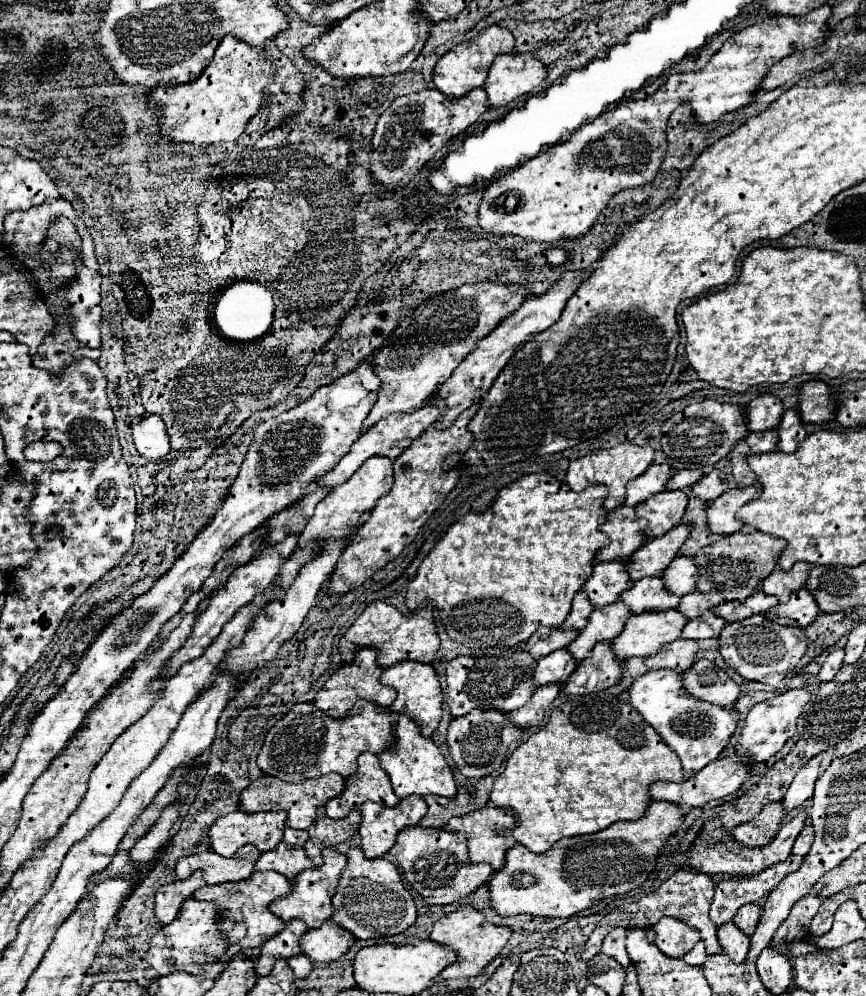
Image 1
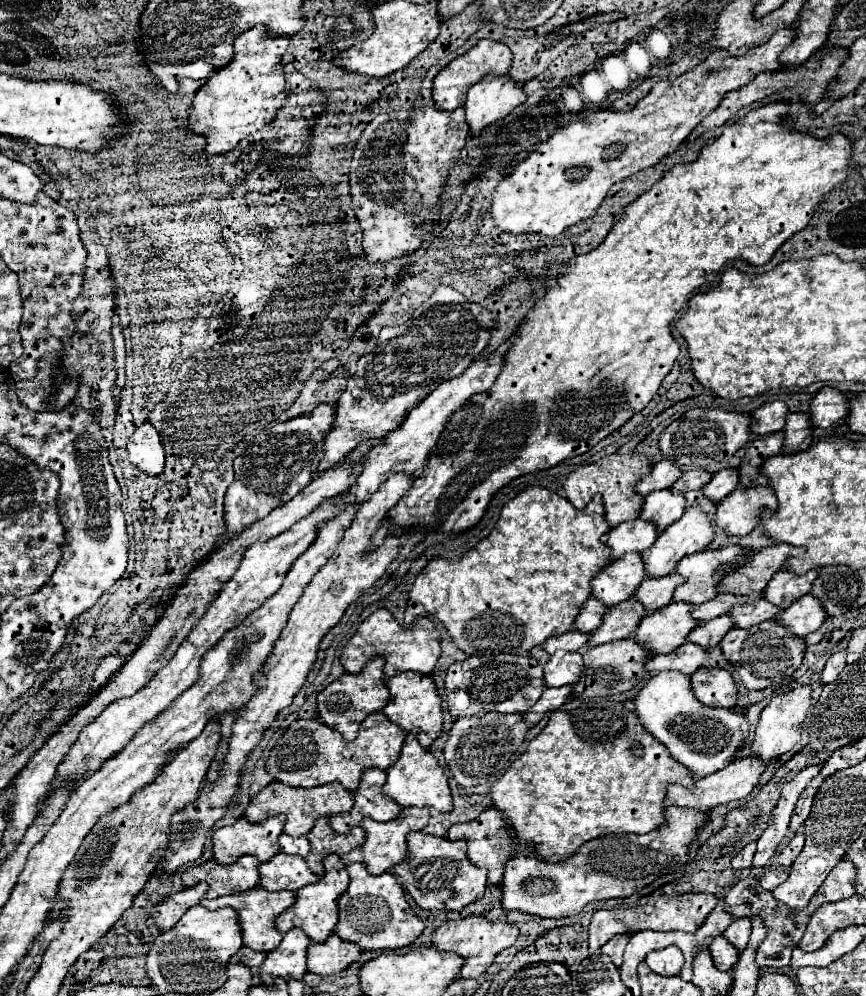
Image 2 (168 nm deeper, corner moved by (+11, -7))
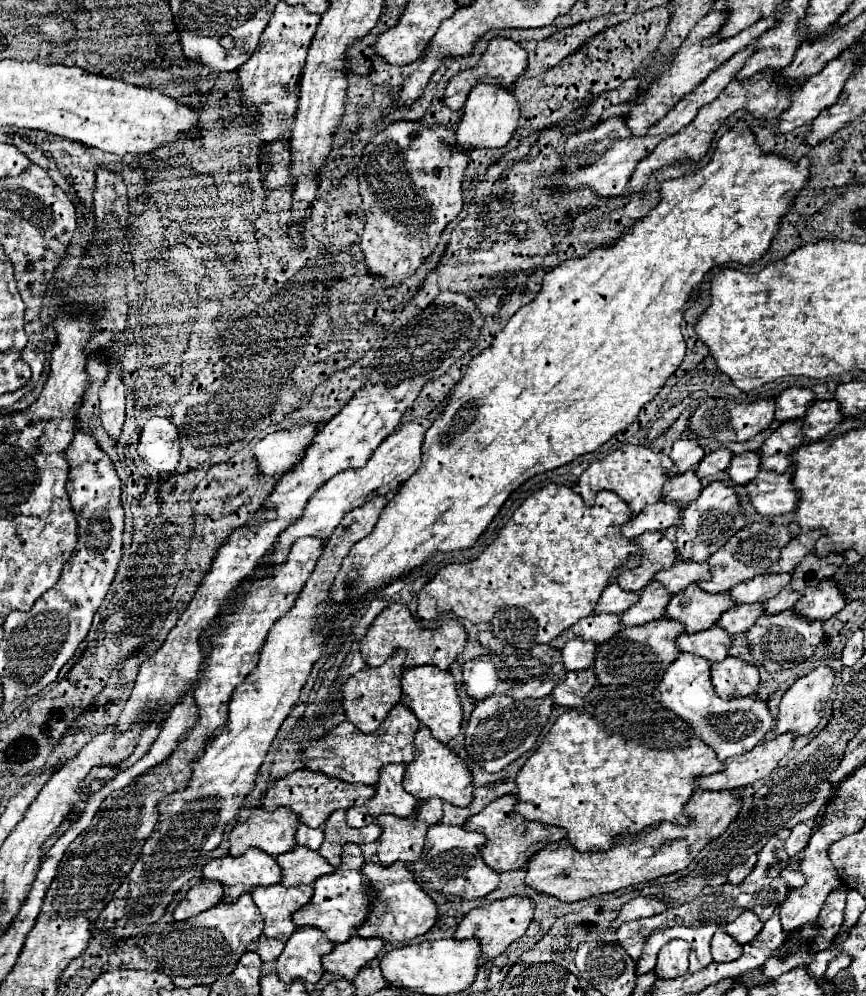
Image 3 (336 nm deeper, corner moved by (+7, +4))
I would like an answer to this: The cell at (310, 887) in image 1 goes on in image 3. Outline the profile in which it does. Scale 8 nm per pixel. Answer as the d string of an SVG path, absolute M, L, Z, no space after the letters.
M346 844L342 848L342 864L332 874L320 876L314 880L312 900L304 908L292 914L292 922L296 926L320 928L330 942L346 942L350 936L354 936L356 934L354 928L364 922L364 916L368 916L366 908L372 898L366 894L366 888L364 888L366 882L360 872L362 864L364 864L364 858L362 858L360 848L356 844Z

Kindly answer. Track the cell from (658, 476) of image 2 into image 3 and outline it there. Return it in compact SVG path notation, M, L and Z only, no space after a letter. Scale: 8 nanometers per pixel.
M676 440L670 452L670 458L674 462L674 468L678 474L684 474L688 468L696 466L704 458L704 450L694 440Z

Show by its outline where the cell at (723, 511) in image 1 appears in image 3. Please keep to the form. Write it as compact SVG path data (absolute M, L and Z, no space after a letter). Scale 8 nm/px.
M760 470L758 476L746 486L746 496L750 504L762 516L786 514L796 508L798 494L792 488L792 470L786 474L776 474L768 470Z

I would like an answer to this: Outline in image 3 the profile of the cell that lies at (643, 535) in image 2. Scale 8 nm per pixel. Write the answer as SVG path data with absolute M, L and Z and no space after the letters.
M656 502L644 508L638 516L630 518L622 528L622 536L628 540L634 540L636 536L644 532L662 532L670 526L674 526L680 518L680 506L678 504L666 504L666 502Z

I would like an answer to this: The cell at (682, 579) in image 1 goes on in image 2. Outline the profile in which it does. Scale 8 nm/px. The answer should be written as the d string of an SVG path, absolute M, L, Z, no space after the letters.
M728 545L728 547L720 547L720 549L708 549L708 551L702 551L702 553L696 553L696 555L688 555L684 557L676 571L686 579L684 585L680 585L674 593L674 601L686 601L686 603L692 603L692 605L700 605L700 603L706 603L706 601L712 601L716 595L718 595L718 585L722 581L722 577L734 569L738 569L740 565L744 565L746 557L750 555L752 551L750 549L744 549L740 545Z

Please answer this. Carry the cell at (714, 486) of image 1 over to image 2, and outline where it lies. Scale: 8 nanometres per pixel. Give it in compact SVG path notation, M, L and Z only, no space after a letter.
M722 469L718 471L712 481L704 487L704 495L716 503L728 497L738 487L738 469Z

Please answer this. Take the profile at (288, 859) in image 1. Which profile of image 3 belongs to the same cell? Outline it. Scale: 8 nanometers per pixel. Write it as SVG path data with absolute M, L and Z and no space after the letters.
M294 846L290 852L284 852L276 858L282 868L282 886L300 886L312 884L318 876L334 872L334 868L314 850L306 846Z

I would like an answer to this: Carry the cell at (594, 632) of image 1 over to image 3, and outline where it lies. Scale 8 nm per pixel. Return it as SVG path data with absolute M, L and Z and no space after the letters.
M652 582L640 592L640 600L632 608L628 608L626 612L620 614L620 622L624 626L640 626L640 624L658 620L658 618L662 618L662 612L670 598L672 598L672 594L666 592L666 588L662 584Z

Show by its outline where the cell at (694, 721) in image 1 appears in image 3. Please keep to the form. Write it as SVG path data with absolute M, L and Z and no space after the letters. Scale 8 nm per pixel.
M680 654L658 682L658 692L660 704L688 722L692 732L702 738L722 762L752 750L772 730L772 716L766 702L758 696L722 700L710 680L710 662L696 654Z

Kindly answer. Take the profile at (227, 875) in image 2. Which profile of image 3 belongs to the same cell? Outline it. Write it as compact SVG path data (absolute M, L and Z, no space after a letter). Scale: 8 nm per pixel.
M250 848L242 856L212 858L202 868L204 880L218 880L224 886L224 896L234 902L242 892L250 892L254 886L268 886L280 882L280 866L272 856L262 850Z

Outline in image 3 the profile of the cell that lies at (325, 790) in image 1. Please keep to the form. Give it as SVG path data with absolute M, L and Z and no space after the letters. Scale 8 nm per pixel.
M308 768L296 770L284 778L278 778L274 782L270 782L264 798L262 798L262 808L264 810L276 810L278 806L288 806L294 814L298 814L300 822L310 826L310 828L318 828L326 822L326 818L338 810L338 808L352 808L352 806L362 806L368 798L374 796L374 786L366 786L366 784L348 784L344 780L336 780L336 778L328 778L322 776L320 772L312 772Z

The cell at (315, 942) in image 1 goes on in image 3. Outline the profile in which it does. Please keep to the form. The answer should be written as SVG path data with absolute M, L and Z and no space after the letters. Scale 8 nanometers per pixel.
M352 936L346 942L334 944L332 952L324 956L322 964L328 972L352 980L360 968L364 968L372 958L378 956L384 942L380 938L360 938Z

